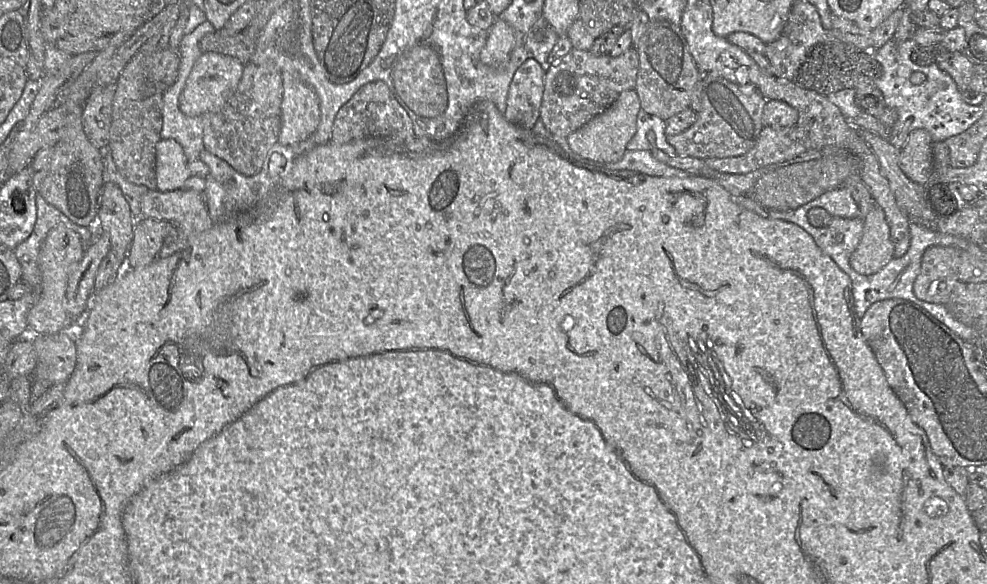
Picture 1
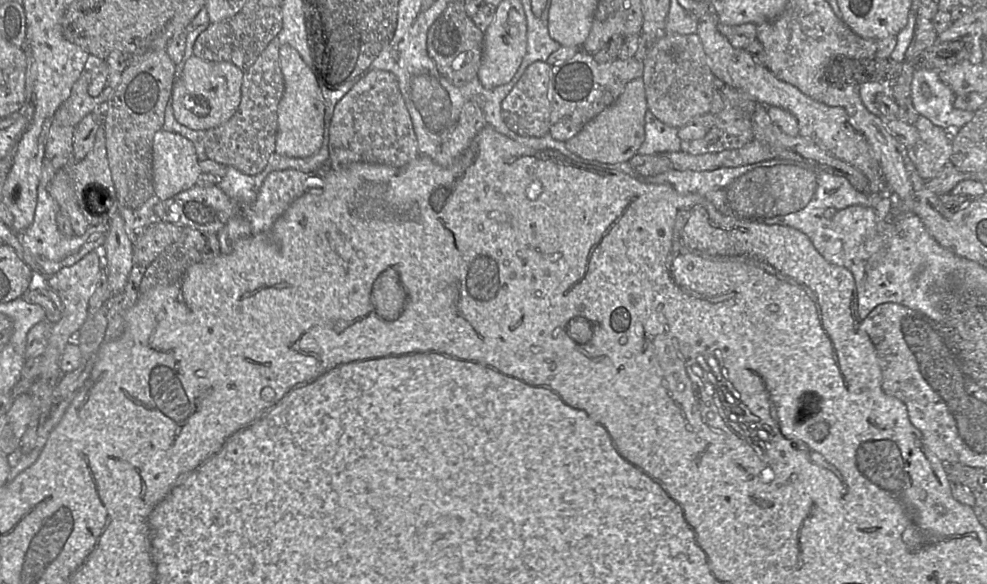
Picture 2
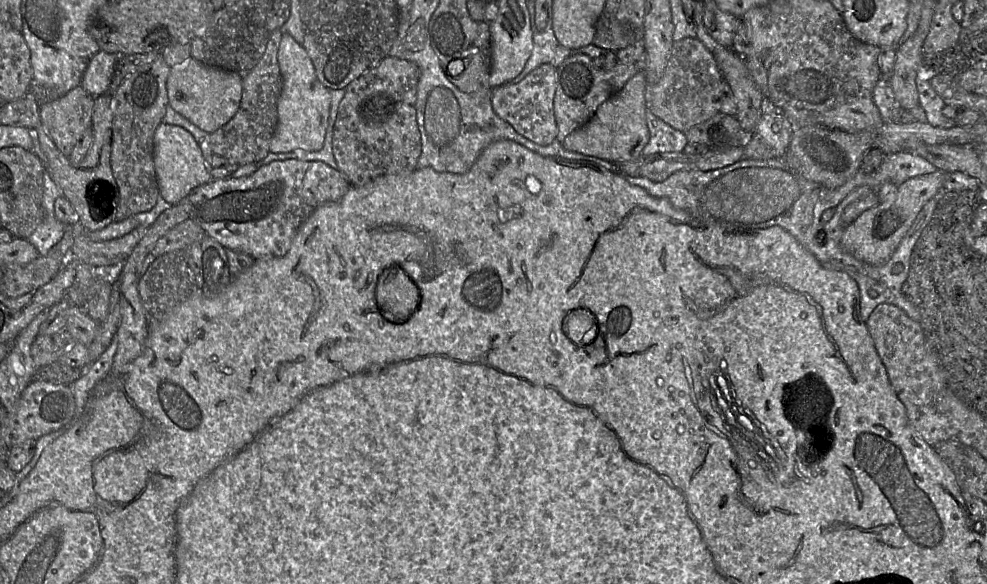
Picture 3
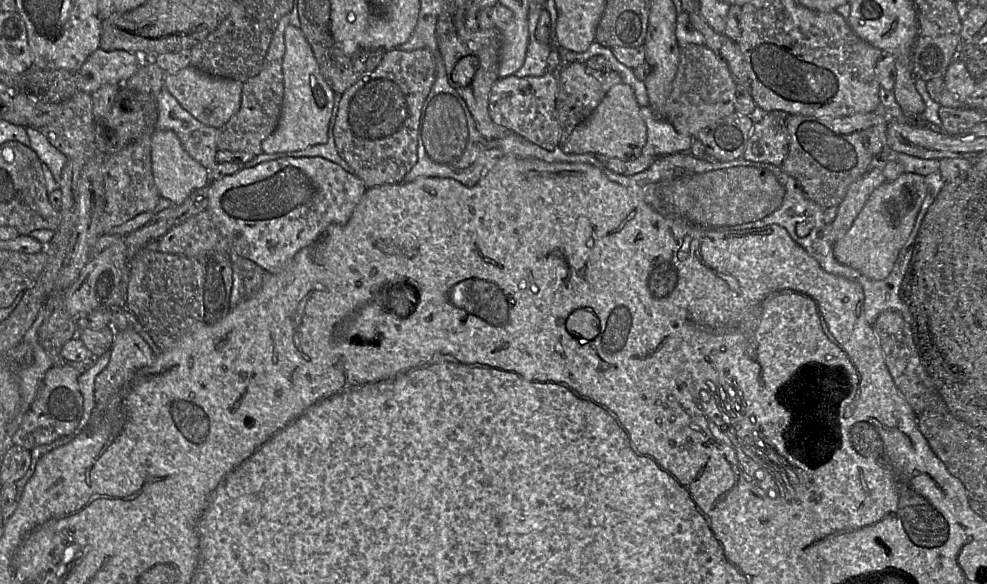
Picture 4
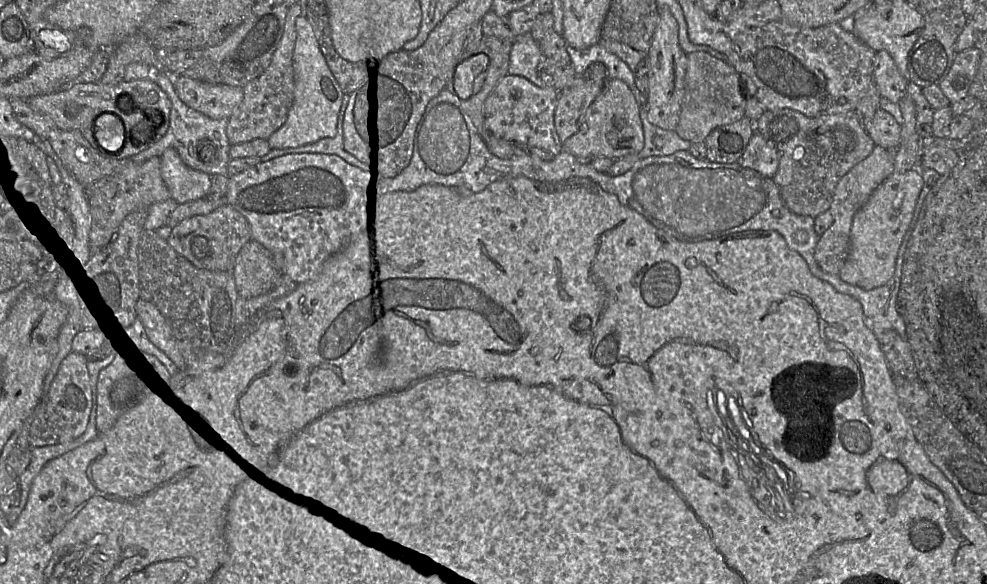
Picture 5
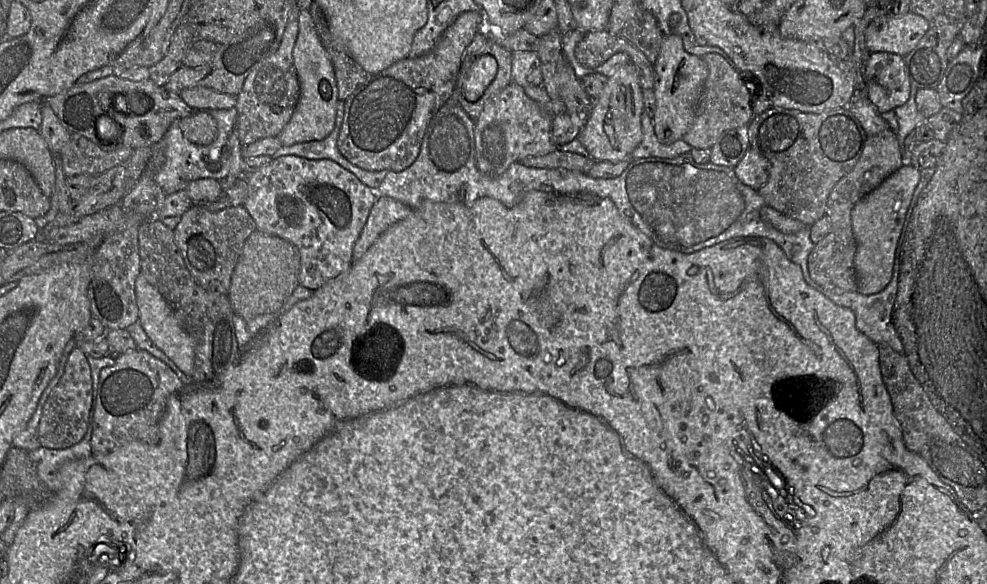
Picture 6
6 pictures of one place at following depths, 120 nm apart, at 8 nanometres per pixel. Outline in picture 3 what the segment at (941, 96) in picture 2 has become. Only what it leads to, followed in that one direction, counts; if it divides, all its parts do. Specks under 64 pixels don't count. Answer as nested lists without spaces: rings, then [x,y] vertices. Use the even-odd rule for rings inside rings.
[[[920,73],[916,80],[919,104],[926,113],[927,122],[932,126],[946,129],[957,126],[955,121],[942,114],[946,104],[931,87],[930,78],[929,73]]]

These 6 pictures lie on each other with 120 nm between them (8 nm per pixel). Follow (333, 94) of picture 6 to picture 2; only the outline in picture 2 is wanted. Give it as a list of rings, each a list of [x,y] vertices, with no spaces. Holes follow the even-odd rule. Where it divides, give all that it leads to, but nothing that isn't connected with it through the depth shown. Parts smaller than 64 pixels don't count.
[[[289,45],[279,47],[280,68],[284,79],[284,92],[277,111],[275,153],[288,157],[308,157],[322,145],[325,102],[318,80],[300,54]]]

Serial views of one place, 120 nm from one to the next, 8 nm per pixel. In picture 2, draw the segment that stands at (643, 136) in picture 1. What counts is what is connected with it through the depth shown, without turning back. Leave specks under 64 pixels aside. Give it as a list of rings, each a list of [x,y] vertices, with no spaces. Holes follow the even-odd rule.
[[[648,110],[645,115],[645,140],[637,154],[654,155],[678,151],[682,151],[678,129],[664,124]]]

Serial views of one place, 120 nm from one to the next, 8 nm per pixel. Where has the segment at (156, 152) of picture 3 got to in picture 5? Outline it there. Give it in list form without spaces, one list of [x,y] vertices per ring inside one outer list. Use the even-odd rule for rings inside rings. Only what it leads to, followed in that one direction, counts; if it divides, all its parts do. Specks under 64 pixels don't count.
[[[167,148],[160,156],[162,178],[171,198],[178,204],[197,200],[208,195],[210,175],[184,164],[174,148]]]

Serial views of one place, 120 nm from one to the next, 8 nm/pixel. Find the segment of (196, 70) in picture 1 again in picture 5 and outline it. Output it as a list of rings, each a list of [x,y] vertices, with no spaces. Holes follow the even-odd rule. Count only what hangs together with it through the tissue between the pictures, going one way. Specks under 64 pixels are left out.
[[[181,74],[172,75],[179,98],[189,107],[212,119],[229,117],[241,104],[243,87],[213,84]]]

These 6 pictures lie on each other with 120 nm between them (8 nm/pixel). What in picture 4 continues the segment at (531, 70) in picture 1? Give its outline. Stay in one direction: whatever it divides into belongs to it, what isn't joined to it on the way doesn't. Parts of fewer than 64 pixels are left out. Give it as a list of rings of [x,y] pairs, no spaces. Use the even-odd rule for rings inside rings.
[[[546,72],[543,76],[523,78],[510,75],[499,78],[491,88],[489,115],[496,125],[506,127],[528,141],[553,151],[560,145],[561,128],[557,119],[556,94],[558,77]]]

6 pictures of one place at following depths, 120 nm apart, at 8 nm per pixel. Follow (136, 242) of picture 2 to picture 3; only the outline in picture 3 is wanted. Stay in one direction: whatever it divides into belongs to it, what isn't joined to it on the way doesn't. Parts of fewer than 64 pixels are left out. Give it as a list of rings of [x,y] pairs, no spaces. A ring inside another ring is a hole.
[[[189,218],[160,237],[151,253],[155,257],[159,257],[169,252],[181,250],[202,239],[205,235],[202,227]]]

